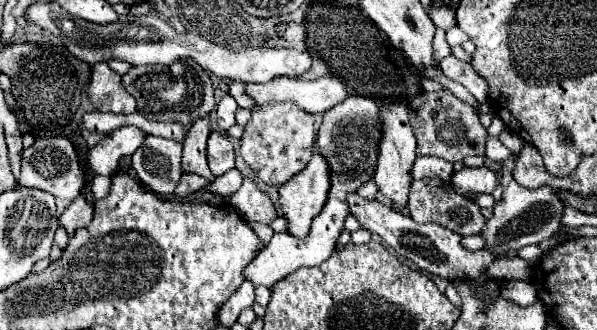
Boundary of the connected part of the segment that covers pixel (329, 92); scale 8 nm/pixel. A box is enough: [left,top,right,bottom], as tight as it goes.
[244,76,348,114]

